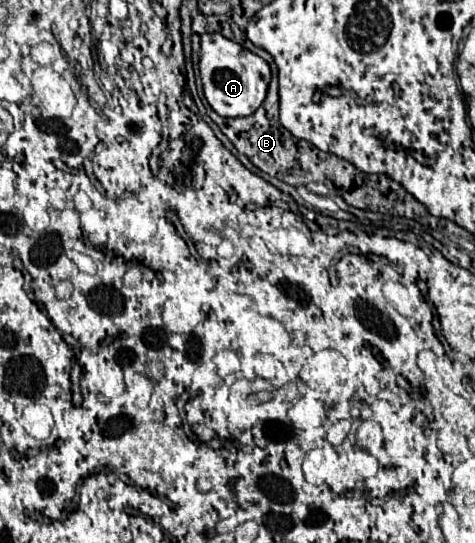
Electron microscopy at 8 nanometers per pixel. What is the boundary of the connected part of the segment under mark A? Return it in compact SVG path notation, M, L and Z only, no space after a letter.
M223 34L201 36L199 74L201 74L203 94L209 106L223 118L241 118L253 114L265 100L267 86L271 80L269 64L263 58L249 52L237 42L227 40Z

